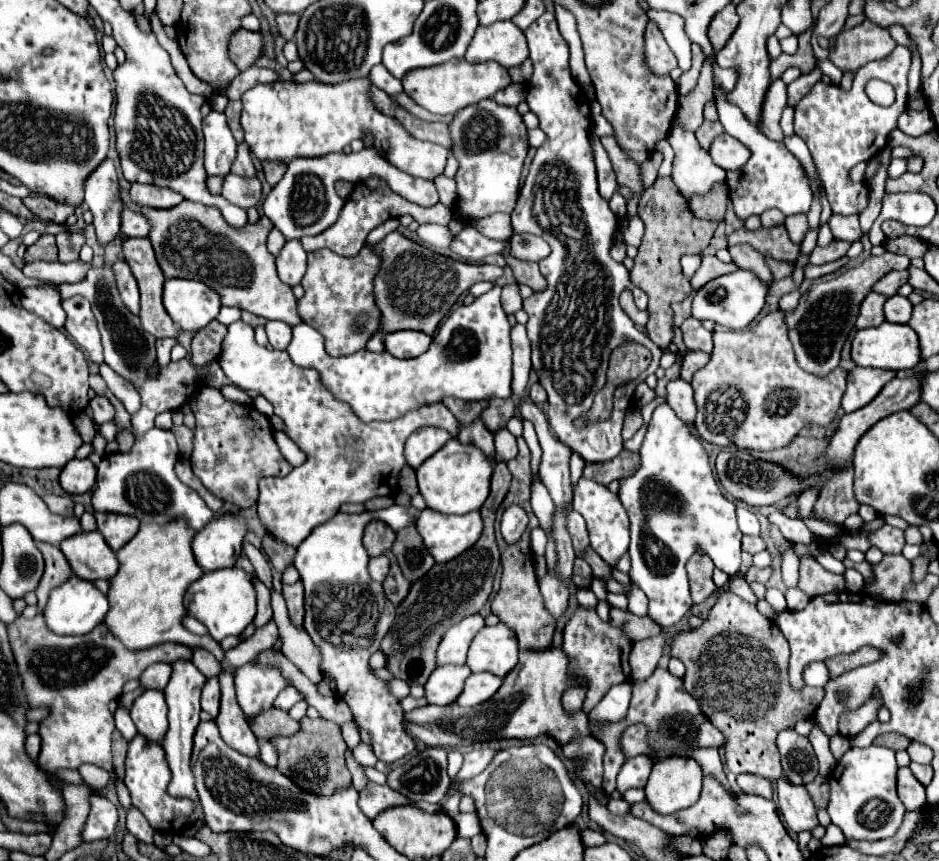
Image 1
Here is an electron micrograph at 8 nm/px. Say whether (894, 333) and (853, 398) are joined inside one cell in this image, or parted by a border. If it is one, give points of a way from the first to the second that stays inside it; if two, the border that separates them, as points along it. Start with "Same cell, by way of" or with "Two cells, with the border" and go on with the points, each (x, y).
Two cells, with the border (856, 366), (897, 371)

